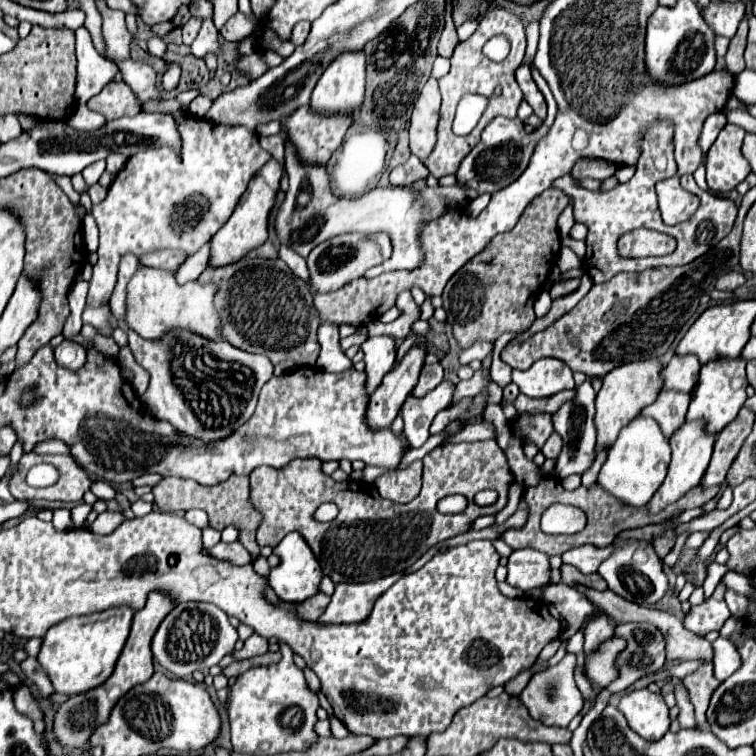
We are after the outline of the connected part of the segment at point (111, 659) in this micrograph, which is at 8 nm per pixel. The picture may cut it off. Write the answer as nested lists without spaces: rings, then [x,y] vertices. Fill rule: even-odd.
[[[110,609],[90,617],[72,617],[48,629],[42,639],[38,663],[50,677],[56,693],[78,695],[102,685],[114,671],[116,661],[124,649],[132,623],[130,609]]]

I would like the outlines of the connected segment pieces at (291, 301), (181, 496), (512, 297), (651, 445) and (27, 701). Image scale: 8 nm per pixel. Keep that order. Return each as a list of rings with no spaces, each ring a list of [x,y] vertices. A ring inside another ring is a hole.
[[[252,257],[242,259],[234,265],[226,265],[222,269],[204,269],[198,277],[200,283],[214,283],[218,287],[214,295],[214,307],[220,315],[220,337],[232,343],[238,349],[248,353],[262,353],[272,359],[274,365],[282,361],[296,361],[298,365],[314,365],[320,353],[320,343],[316,339],[318,317],[312,307],[312,293],[306,283],[290,271],[290,267],[282,259],[264,259]]]
[[[234,475],[234,477],[226,479],[224,483],[218,483],[212,487],[200,485],[192,479],[166,477],[156,487],[152,487],[152,493],[154,493],[154,503],[160,511],[180,513],[180,511],[188,511],[188,509],[204,509],[208,513],[210,527],[222,531],[228,525],[236,525],[240,531],[240,543],[248,547],[252,557],[256,557],[260,553],[260,547],[256,543],[256,529],[260,525],[260,515],[248,503],[248,477]]]
[[[546,189],[542,195],[532,199],[532,203],[524,209],[520,221],[516,227],[508,233],[496,235],[484,251],[480,251],[476,257],[472,257],[462,269],[458,269],[450,281],[446,283],[442,291],[442,307],[448,313],[448,323],[452,325],[452,333],[460,347],[470,347],[478,339],[494,343],[502,333],[522,333],[528,331],[530,325],[536,319],[534,313],[534,301],[538,293],[544,289],[548,281],[548,273],[558,263],[560,253],[560,233],[558,233],[558,217],[570,203],[570,197],[562,193],[560,189]]]
[[[636,417],[626,425],[614,445],[608,449],[608,457],[598,473],[598,485],[612,497],[630,507],[644,507],[662,485],[670,463],[668,439],[658,429],[658,423],[650,417]]]
[[[20,685],[14,689],[14,707],[18,713],[22,715],[28,715],[32,721],[34,721],[34,731],[36,735],[42,735],[44,733],[44,719],[42,719],[42,709],[38,707],[36,699],[32,697],[30,689],[26,685]]]

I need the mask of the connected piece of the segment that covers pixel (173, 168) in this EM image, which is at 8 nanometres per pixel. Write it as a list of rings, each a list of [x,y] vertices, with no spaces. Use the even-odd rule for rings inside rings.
[[[176,111],[174,117],[178,117],[182,129],[182,141],[184,141],[182,155],[176,157],[176,153],[166,147],[146,149],[132,155],[126,167],[116,175],[114,183],[110,185],[106,199],[98,205],[92,205],[92,215],[100,229],[100,247],[98,247],[98,263],[94,265],[88,301],[86,301],[86,305],[90,307],[100,307],[104,301],[110,299],[118,281],[118,265],[124,253],[142,257],[146,253],[162,249],[182,249],[186,257],[194,255],[228,221],[254,173],[272,159],[272,155],[258,145],[258,135],[254,135],[246,127],[214,125],[206,119],[198,119],[192,115],[186,117],[180,111]]]

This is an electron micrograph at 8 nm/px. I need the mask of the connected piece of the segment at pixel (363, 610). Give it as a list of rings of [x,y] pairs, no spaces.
[[[392,573],[388,577],[380,577],[376,581],[366,583],[338,583],[332,595],[332,601],[324,615],[320,617],[322,623],[356,623],[370,613],[374,601],[392,587],[402,573]]]

